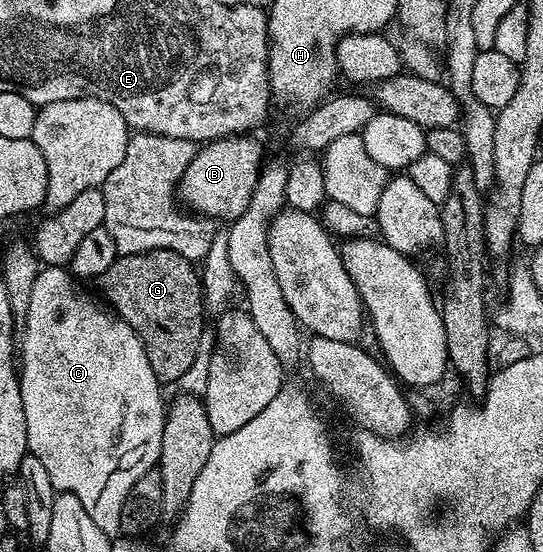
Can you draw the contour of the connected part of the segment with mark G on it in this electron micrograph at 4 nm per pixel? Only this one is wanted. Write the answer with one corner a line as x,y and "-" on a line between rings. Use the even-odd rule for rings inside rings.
154,249
146,253
120,255
98,280
103,302
121,315
126,325
134,329
134,333
138,333
142,349
146,349
146,361
150,361
150,369
154,369
154,377
162,385
179,384
186,369
194,365
197,355
202,351
200,338
204,335
204,315
206,316
204,289
201,272
192,267
195,267
193,260
182,257
182,253
174,253
170,249

